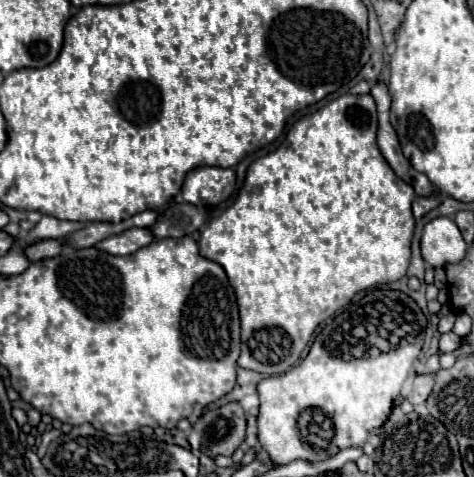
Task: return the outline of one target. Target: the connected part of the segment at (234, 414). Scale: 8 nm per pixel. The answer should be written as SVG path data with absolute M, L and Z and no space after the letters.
M228 403L218 409L208 409L194 425L188 435L188 443L192 449L216 457L230 457L236 447L244 441L246 419L244 411L238 403Z

